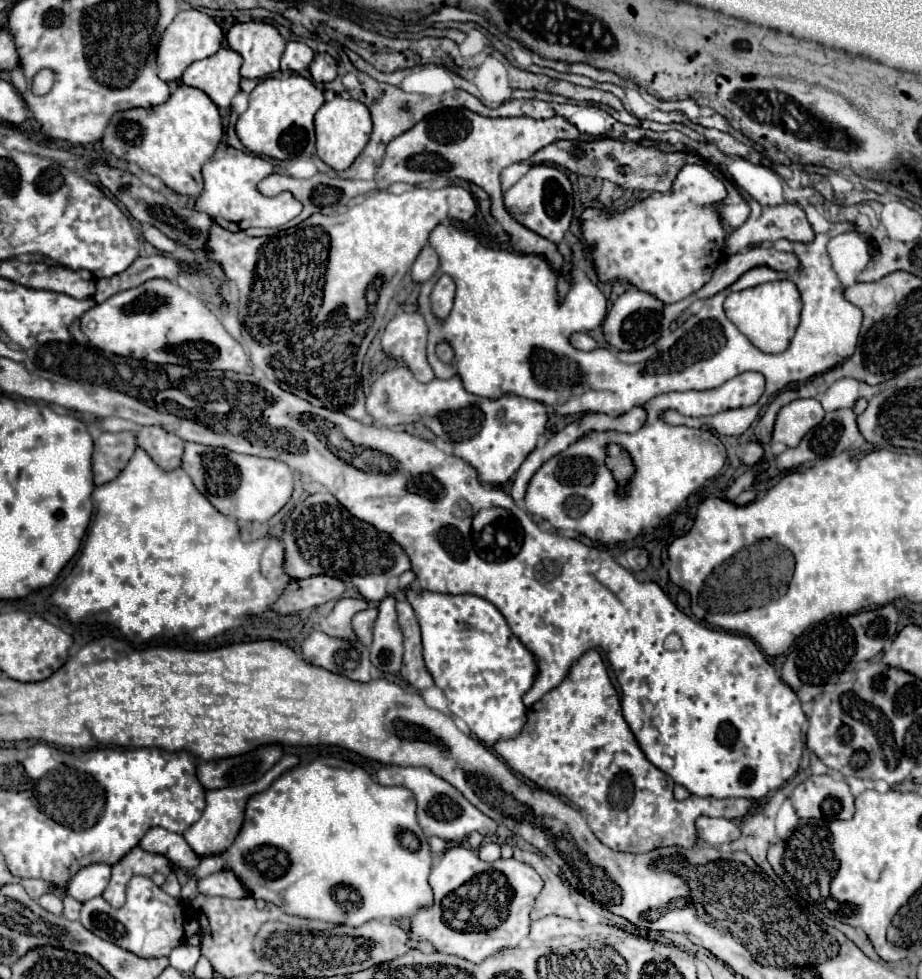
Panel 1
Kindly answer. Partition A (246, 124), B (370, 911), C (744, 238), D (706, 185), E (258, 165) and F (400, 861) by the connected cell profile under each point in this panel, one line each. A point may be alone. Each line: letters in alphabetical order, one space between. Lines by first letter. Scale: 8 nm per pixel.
A
B F
C
D
E

